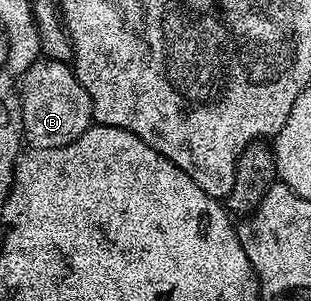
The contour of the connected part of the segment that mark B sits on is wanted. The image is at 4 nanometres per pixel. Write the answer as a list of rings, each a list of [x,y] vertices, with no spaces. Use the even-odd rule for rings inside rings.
[[[39,58],[20,77],[20,83],[23,138],[31,148],[62,148],[82,136],[93,124],[94,103],[69,64]]]

